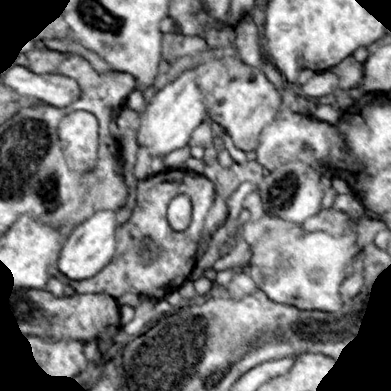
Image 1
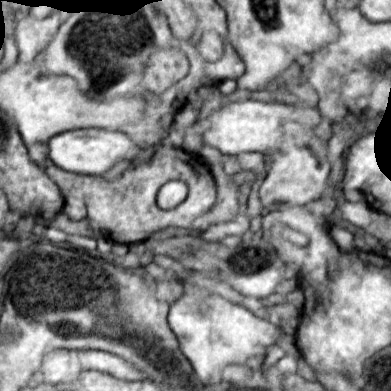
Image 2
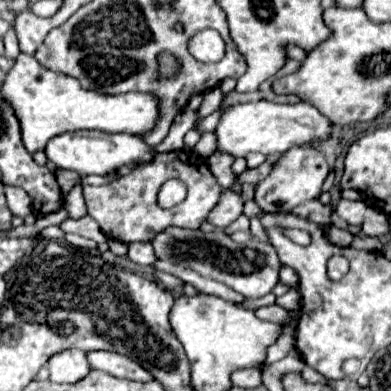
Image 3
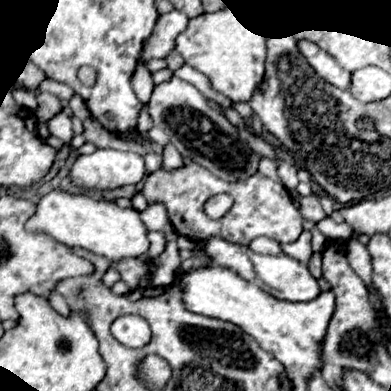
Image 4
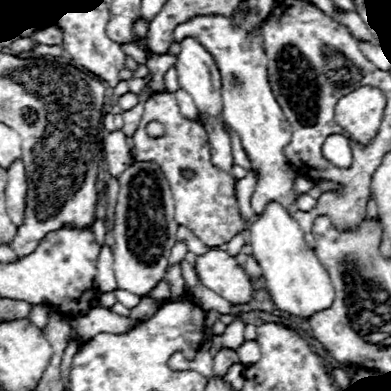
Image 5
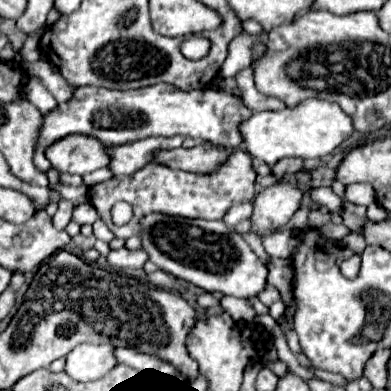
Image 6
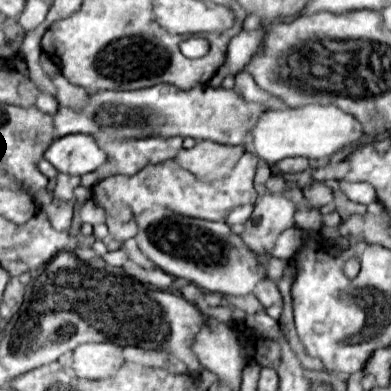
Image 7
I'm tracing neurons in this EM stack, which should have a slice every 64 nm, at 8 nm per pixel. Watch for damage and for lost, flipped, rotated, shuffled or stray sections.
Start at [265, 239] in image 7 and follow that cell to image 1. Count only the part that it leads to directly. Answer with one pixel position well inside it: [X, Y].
[239, 98]

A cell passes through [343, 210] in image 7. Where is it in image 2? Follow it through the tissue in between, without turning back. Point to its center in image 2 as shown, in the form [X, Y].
[387, 229]

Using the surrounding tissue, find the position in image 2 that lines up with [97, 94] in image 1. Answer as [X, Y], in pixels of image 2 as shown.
[207, 55]

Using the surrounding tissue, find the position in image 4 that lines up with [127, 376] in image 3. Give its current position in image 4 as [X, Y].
[327, 54]

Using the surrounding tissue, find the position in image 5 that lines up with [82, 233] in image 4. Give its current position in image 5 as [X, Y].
[298, 256]

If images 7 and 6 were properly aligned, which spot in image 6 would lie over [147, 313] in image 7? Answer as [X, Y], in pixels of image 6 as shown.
[147, 313]

